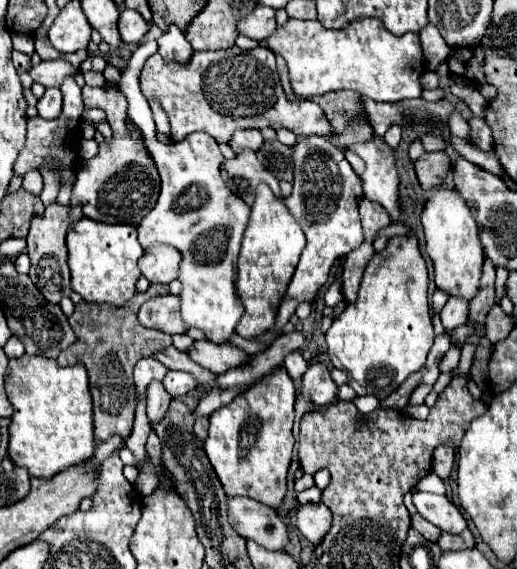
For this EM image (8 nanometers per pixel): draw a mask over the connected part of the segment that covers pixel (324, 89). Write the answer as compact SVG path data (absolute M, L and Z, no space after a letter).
M375 17L355 19L341 29L325 29L319 21L287 19L287 23L279 25L275 29L275 33L265 41L267 41L267 47L275 55L281 55L287 61L291 89L293 89L295 95L299 95L303 99L309 99L313 95L325 95L325 93L331 93L331 91L351 89L351 91L357 91L363 97L369 97L373 101L393 103L393 101L421 97L421 93L423 93L419 79L427 71L427 65L425 65L419 35L417 33L405 33L401 37L395 37Z

